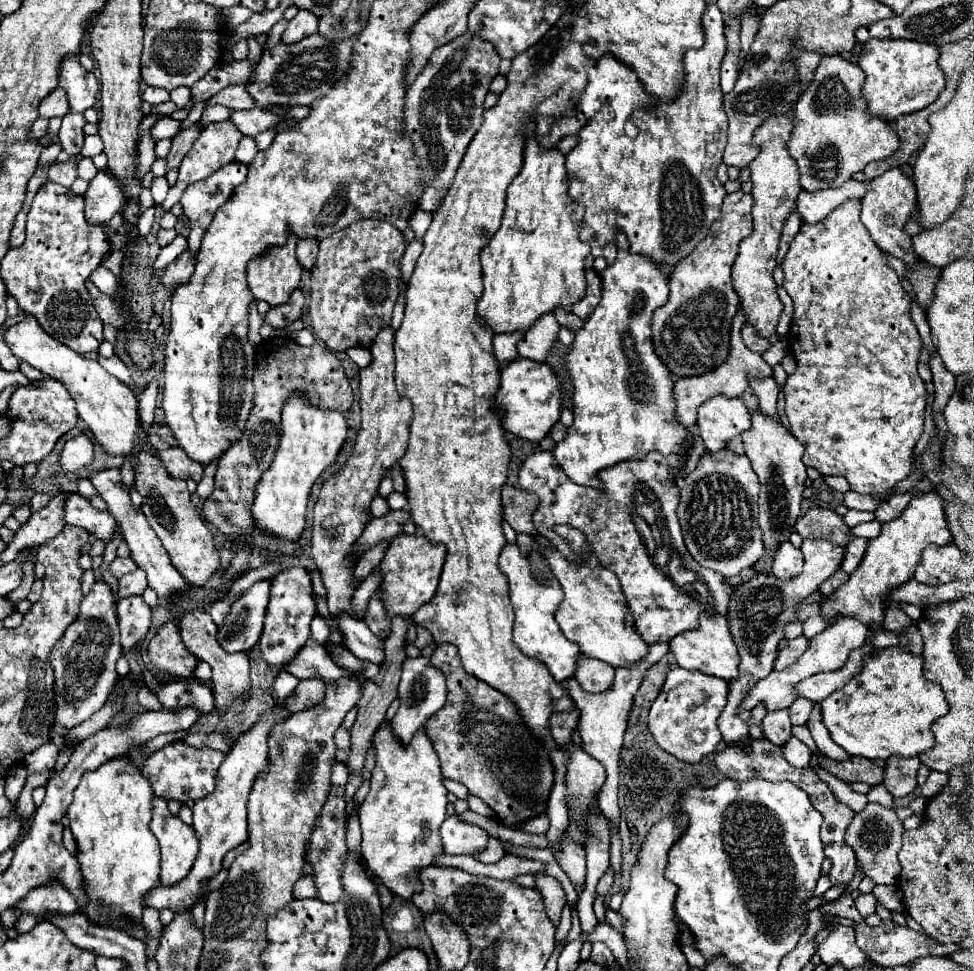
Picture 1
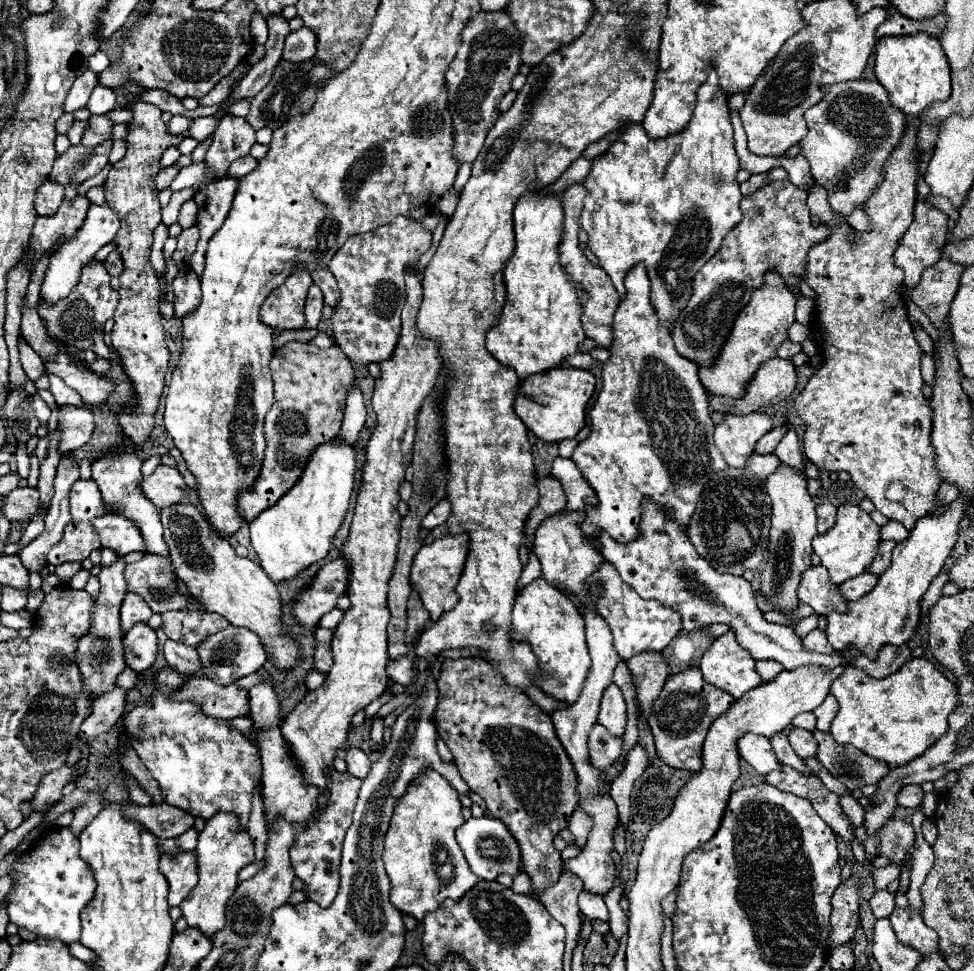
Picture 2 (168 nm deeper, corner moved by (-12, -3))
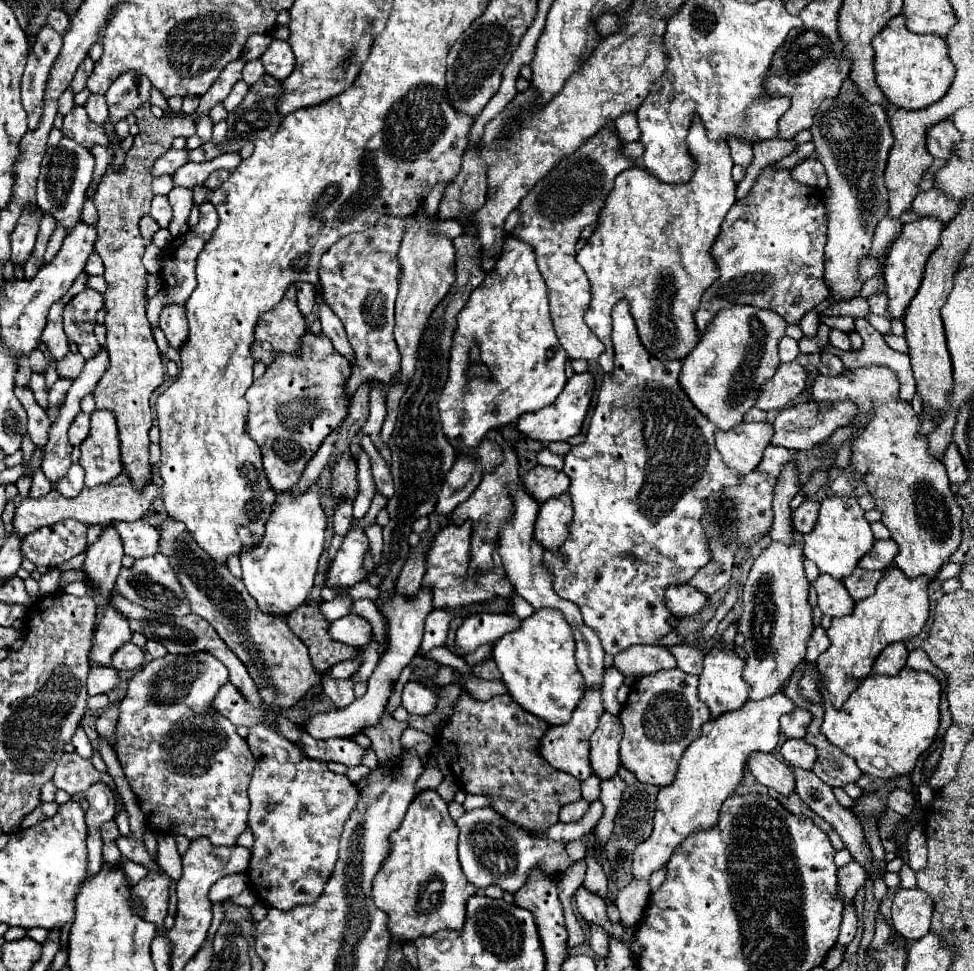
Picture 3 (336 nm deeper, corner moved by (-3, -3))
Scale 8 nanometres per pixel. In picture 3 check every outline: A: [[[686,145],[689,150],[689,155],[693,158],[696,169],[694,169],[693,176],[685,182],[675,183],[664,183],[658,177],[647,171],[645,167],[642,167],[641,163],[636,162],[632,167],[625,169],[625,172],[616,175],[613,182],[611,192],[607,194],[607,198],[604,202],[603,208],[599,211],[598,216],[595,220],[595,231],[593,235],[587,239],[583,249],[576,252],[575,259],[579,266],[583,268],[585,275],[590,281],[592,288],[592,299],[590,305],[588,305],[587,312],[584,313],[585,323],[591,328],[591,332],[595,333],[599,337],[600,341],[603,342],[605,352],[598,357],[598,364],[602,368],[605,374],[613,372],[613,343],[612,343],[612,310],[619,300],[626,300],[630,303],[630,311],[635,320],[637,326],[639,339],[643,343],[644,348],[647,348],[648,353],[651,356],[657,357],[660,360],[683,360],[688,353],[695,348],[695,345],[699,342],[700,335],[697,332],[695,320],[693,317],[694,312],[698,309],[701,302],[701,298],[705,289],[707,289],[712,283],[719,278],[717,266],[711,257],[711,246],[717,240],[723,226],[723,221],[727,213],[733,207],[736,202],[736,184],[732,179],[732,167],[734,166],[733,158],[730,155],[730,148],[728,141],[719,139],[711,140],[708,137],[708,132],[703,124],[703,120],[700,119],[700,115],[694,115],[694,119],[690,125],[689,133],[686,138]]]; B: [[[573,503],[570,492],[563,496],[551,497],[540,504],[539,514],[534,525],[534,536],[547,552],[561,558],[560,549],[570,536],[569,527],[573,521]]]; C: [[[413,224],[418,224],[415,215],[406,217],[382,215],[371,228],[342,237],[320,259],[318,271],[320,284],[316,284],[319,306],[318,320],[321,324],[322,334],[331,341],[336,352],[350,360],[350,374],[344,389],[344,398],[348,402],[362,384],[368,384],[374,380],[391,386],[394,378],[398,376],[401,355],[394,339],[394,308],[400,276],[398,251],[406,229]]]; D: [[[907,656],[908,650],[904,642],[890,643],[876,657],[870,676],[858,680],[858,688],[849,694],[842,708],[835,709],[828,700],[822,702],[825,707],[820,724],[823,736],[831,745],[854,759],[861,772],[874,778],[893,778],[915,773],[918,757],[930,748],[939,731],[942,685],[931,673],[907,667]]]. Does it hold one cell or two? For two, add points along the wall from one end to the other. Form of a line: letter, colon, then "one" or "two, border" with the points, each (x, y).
A: one
B: one
C: two, border (320, 283), (324, 302), (333, 311), (344, 328), (346, 339), (353, 354), (351, 360)
D: two, border (906, 666), (894, 675), (871, 674)

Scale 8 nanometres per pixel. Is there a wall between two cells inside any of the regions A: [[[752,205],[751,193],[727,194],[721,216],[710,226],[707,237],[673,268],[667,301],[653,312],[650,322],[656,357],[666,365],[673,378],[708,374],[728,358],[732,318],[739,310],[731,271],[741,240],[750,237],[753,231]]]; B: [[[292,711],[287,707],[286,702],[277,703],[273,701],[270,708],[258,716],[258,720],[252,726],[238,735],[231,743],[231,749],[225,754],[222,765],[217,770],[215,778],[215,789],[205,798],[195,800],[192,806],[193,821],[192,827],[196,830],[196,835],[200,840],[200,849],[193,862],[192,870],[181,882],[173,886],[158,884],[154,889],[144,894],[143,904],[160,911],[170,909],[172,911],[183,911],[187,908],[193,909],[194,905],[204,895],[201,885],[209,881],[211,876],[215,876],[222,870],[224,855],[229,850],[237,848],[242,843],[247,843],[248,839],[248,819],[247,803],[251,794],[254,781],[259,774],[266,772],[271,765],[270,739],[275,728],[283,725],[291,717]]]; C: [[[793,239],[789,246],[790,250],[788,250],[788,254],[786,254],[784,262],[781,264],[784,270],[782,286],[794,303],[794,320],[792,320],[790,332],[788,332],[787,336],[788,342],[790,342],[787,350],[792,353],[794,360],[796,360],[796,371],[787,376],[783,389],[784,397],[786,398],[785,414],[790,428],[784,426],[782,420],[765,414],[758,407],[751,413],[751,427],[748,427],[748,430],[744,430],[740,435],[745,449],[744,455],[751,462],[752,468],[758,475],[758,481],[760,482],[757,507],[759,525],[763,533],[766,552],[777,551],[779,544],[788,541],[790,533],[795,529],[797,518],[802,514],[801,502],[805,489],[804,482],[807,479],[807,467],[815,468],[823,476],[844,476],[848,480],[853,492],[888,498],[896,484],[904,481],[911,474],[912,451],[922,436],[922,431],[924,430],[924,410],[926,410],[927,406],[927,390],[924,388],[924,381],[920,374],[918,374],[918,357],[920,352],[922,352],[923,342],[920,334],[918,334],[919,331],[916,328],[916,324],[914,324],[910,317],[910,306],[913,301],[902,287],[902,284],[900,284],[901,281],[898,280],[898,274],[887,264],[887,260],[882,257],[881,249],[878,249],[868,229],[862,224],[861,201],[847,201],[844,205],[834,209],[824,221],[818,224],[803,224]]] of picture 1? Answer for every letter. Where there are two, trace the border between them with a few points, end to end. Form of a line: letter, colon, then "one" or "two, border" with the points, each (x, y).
A: one
B: one
C: two, border (790, 428), (803, 443), (804, 448), (801, 460), (807, 466)

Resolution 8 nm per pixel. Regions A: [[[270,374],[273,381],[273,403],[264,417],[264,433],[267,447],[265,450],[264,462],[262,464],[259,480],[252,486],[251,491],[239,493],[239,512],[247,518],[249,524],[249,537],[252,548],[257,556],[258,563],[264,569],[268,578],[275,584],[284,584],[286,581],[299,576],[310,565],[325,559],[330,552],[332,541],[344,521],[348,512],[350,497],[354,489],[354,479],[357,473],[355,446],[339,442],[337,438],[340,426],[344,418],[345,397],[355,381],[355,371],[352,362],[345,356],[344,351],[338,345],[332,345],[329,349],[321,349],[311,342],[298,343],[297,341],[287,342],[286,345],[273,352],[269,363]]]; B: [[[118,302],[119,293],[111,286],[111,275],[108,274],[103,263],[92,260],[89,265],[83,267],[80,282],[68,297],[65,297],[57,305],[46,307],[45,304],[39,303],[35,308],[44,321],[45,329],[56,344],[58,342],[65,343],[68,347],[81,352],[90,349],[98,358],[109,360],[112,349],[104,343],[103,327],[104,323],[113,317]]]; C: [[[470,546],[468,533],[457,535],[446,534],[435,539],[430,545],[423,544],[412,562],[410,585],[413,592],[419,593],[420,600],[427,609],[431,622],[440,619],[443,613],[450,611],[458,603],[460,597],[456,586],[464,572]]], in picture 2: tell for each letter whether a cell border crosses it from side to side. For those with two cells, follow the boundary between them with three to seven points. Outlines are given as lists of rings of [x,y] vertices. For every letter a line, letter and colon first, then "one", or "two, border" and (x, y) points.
A: two, border (336, 438), (320, 444), (309, 456), (299, 479), (278, 500), (262, 510), (248, 523)
B: one
C: one

